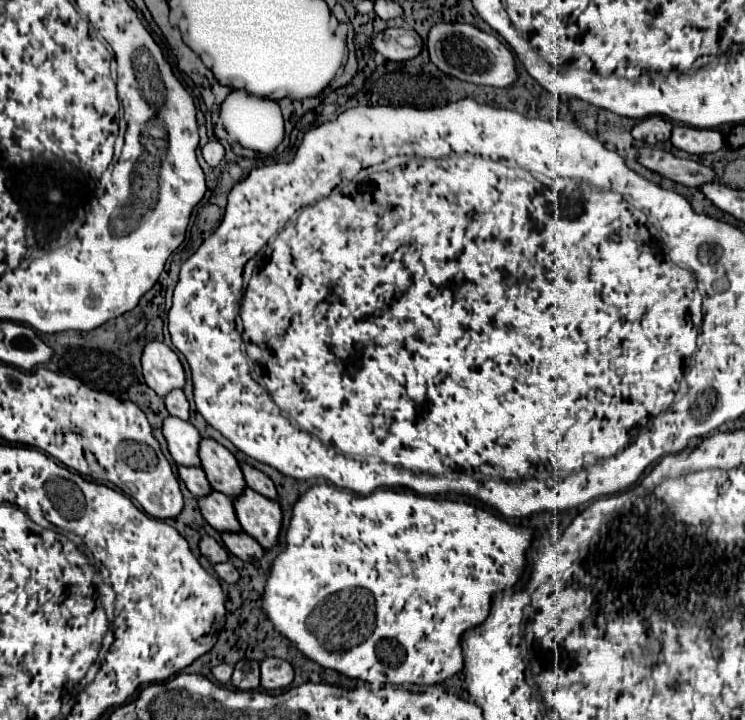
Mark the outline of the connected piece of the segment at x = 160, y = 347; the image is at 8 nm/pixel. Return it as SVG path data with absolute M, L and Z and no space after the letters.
M148 342L142 352L142 368L144 368L144 380L146 384L158 394L164 396L168 390L184 388L186 374L184 368L164 342Z

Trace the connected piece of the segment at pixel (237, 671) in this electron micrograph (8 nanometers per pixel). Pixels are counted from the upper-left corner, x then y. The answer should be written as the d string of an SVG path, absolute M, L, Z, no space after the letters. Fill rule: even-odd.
M240 660L234 666L232 686L238 690L256 690L260 686L260 664L256 660Z

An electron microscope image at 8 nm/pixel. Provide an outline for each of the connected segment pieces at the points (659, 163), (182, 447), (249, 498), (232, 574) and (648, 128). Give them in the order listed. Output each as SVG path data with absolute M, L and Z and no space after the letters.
M640 148L638 162L644 168L648 168L664 178L670 178L672 182L692 186L692 188L698 188L704 182L714 180L714 172L710 168L702 166L700 162L676 158L670 152L664 152L660 148Z
M168 416L162 422L162 434L166 438L168 452L170 452L170 456L176 464L184 464L184 466L196 464L196 466L200 466L198 458L196 458L196 446L202 438L190 422L184 422L176 416Z
M244 488L232 504L242 530L256 538L262 548L272 548L282 526L282 510L278 502L254 492L252 488Z
M230 562L216 564L216 566L214 566L214 572L216 572L224 582L228 582L228 584L236 584L236 582L238 582L238 578L240 578L238 570L236 570Z
M660 116L644 118L632 128L634 140L644 142L644 144L662 144L670 140L670 132L672 132L672 124Z

